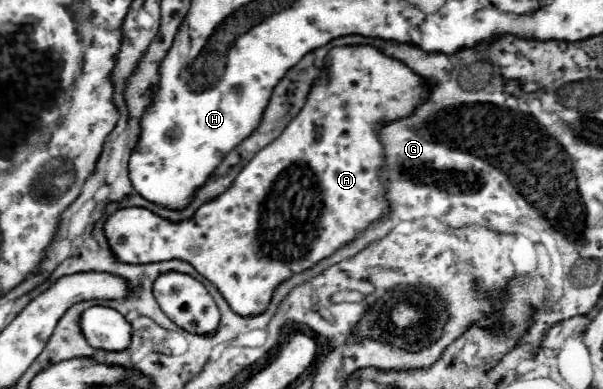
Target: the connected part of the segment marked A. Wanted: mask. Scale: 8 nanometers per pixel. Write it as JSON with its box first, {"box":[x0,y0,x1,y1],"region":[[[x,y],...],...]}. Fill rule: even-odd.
{"box":[105,45,427,317],"region":[[[373,45],[333,47],[329,57],[331,77],[323,75],[311,85],[305,107],[285,127],[281,137],[261,149],[237,175],[235,183],[215,201],[199,207],[191,221],[171,223],[139,207],[119,209],[113,213],[105,223],[105,235],[115,257],[125,263],[155,263],[167,259],[189,261],[219,289],[235,313],[251,317],[267,311],[271,297],[281,283],[315,267],[337,249],[355,241],[363,229],[387,217],[391,203],[385,201],[387,185],[379,177],[385,165],[379,129],[387,125],[387,121],[409,117],[411,109],[427,97],[423,77]]]}

